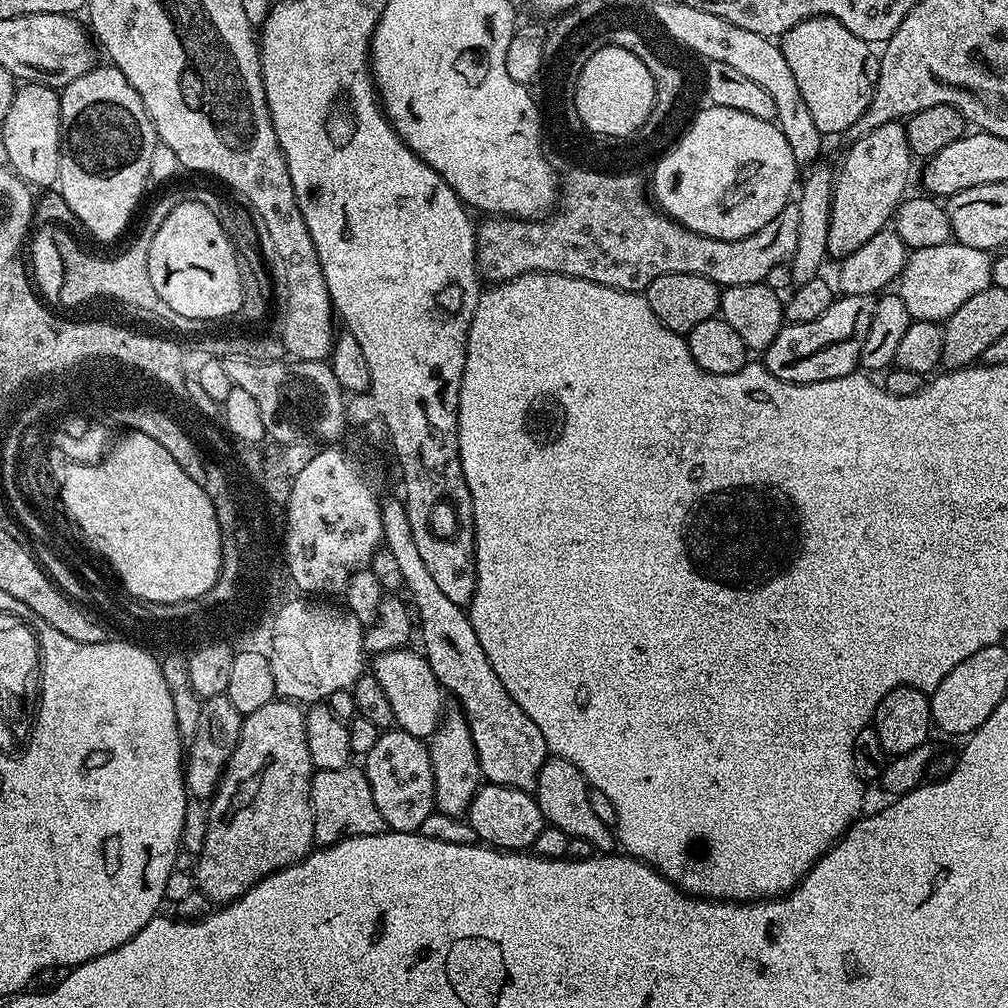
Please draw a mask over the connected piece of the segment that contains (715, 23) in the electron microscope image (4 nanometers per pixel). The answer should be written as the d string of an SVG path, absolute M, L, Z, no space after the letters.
M661 5L657 12L664 24L673 27L676 36L687 41L690 50L697 57L704 56L705 61L727 62L733 70L746 74L746 78L758 82L758 86L762 86L762 90L770 94L776 107L774 123L782 130L782 134L786 134L786 142L790 142L790 151L794 153L797 165L811 166L821 159L820 151L826 143L825 137L818 130L818 126L814 126L814 118L802 99L802 90L798 90L798 81L795 80L794 73L791 72L775 39L754 34L754 30L742 30L742 26L734 26L721 16L706 14L704 10L693 12L692 9L683 10L672 5Z

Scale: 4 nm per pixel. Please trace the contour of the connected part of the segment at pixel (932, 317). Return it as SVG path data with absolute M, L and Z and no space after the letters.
M948 241L942 246L928 246L913 249L904 265L903 274L898 281L898 295L906 303L906 310L913 320L934 321L941 323L948 319L962 306L963 302L972 298L979 290L991 287L992 281L991 253L978 250L976 247L962 246L956 241Z

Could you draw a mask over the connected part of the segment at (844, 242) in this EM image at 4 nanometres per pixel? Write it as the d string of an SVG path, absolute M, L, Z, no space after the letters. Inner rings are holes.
M899 120L870 130L870 134L851 141L850 147L840 164L840 172L838 168L834 176L828 235L828 254L832 258L849 256L858 246L870 242L874 234L889 227L900 201L909 191L908 175L914 163L904 124Z

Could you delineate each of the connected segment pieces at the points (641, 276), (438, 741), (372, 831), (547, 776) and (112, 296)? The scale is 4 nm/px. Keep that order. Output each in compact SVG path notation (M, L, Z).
M575 174L568 180L568 192L565 196L565 212L557 220L518 220L515 218L488 218L485 224L482 223L476 229L476 267L480 269L480 275L488 282L503 282L512 280L516 276L521 276L527 272L553 272L554 274L562 274L563 276L573 276L574 278L582 278L586 282L598 282L602 286L610 286L614 290L622 290L623 292L639 292L647 293L650 282L654 282L654 278L662 278L662 274L698 274L702 278L710 278L721 289L730 286L750 286L751 284L762 284L769 279L768 275L775 270L779 264L787 265L791 261L794 250L798 246L798 210L799 203L790 202L778 214L778 218L770 218L770 222L766 222L766 226L762 226L762 230L758 230L754 234L750 234L746 238L738 238L737 240L719 240L718 238L710 238L698 234L694 230L690 230L686 226L682 226L676 220L664 215L659 207L650 199L650 196L643 192L640 188L640 182L636 179L604 179L604 176Z
M445 711L440 724L427 741L430 762L434 766L435 811L444 816L463 817L468 811L474 794L482 783L478 750L474 750L474 738L470 738L470 726L463 712Z
M349 766L342 770L316 770L312 773L312 817L314 841L327 846L355 836L377 836L386 825L378 806L374 806L374 794L370 794L370 782L363 767Z
M549 755L542 770L538 770L534 795L545 821L551 827L562 830L569 838L586 838L586 842L590 842L597 853L608 854L614 848L614 832L610 825L598 818L598 814L594 814L594 810L590 810L589 787L588 779L582 770L578 770L578 766L574 766L574 762L566 762L566 758L561 756Z
M57 231L54 238L58 254L62 254L62 294L59 303L68 308L76 308L87 300L117 300L128 308L137 308L140 312L149 312L152 316L169 315L166 302L158 298L154 282L150 282L148 273L148 255L145 249L132 244L121 256L91 256L80 249L80 244L71 236L70 231Z

